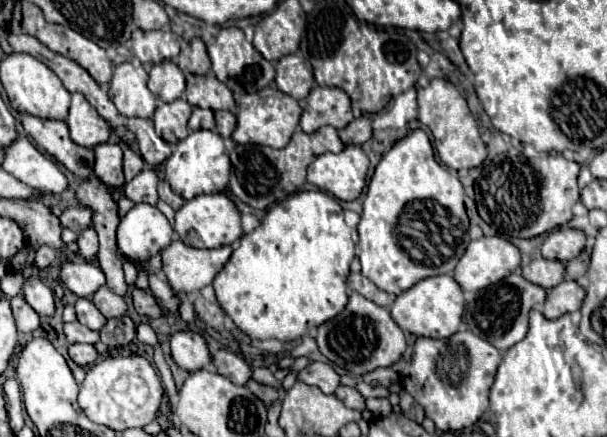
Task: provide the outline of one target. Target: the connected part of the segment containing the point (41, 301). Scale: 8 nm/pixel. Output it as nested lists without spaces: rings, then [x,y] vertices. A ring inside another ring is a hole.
[[[27,277],[23,283],[23,295],[25,301],[39,313],[39,315],[51,315],[55,311],[53,293],[39,277]]]

